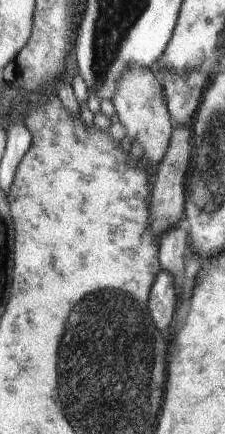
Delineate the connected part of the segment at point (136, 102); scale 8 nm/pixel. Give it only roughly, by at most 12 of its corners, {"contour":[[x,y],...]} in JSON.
{"contour":[[133,62],[112,102],[155,171],[169,148],[170,112],[150,67]]}

